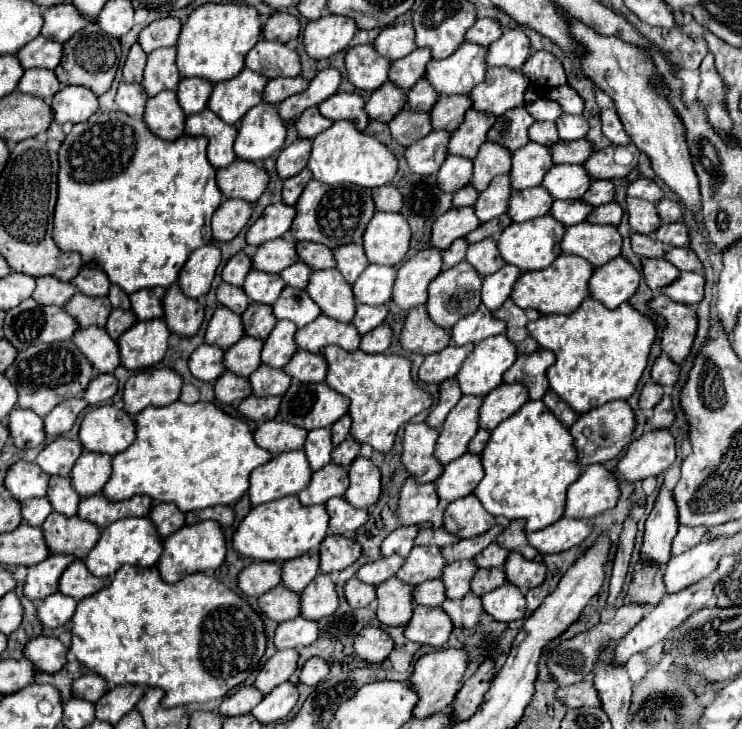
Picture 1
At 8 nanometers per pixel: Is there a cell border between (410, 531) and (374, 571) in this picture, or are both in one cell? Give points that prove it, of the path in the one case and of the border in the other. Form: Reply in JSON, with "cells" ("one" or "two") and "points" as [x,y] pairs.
{"cells":"two","points":[[382,557],[388,558],[389,556],[399,555],[401,558],[404,559]]}

